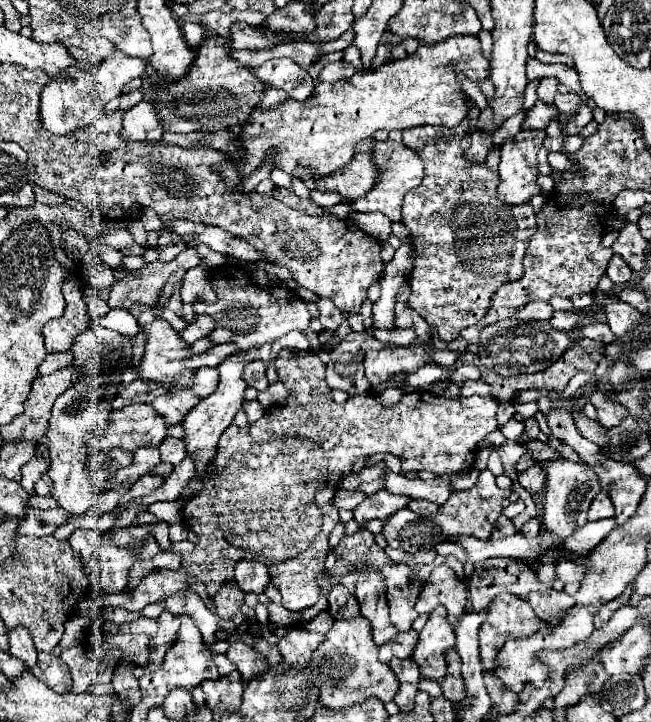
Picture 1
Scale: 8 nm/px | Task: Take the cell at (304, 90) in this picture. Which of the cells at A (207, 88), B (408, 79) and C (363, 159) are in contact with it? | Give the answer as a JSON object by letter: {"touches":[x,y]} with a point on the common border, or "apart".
{"A":{"touches":[259,79]},"B":{"touches":[305,99]},"C":"apart"}

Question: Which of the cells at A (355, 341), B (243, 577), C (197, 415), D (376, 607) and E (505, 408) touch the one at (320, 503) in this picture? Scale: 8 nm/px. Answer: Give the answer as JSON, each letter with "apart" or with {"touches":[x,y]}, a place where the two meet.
{"A":{"touches":[324,378]},"B":{"touches":[253,560]},"C":{"touches":[217,446]},"D":"apart","E":{"touches":[496,415]}}

